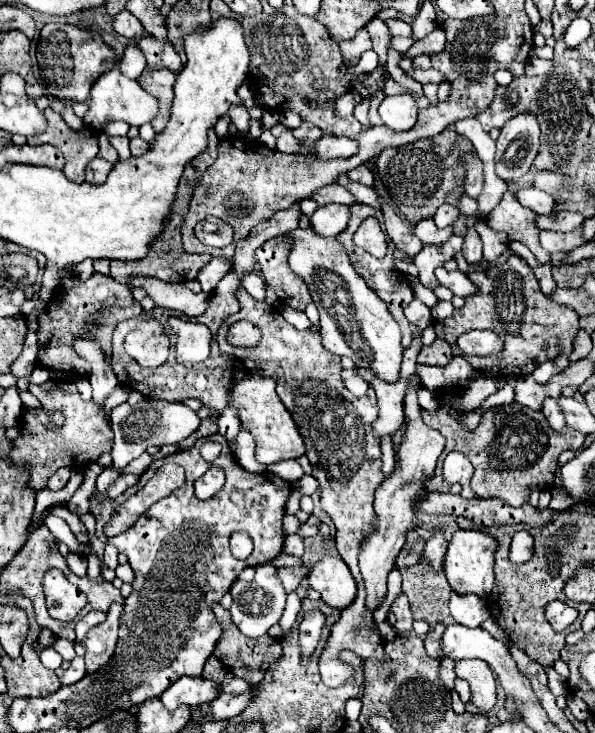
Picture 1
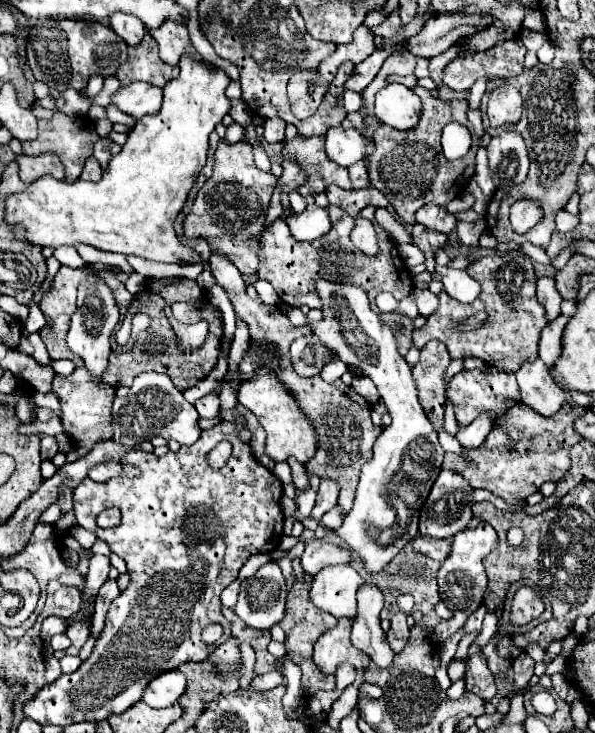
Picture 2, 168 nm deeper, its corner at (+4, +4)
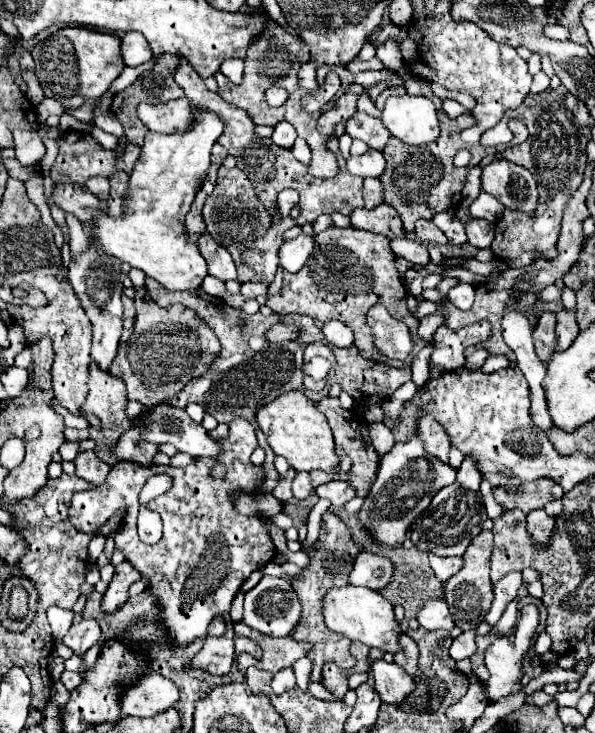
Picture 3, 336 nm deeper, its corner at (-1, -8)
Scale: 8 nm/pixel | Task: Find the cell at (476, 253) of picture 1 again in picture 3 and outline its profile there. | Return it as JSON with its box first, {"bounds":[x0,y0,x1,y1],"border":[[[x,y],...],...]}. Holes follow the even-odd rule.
{"bounds":[465,218,493,248],"border":[[[471,218],[465,224],[467,236],[469,236],[469,244],[475,248],[489,248],[493,242],[493,224],[481,218]]]}

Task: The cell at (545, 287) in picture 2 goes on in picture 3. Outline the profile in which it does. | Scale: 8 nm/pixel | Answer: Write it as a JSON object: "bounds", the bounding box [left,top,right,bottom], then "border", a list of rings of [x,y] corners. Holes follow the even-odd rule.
{"bounds":[533,312,557,364],"border":[[[545,312],[541,316],[539,324],[533,330],[533,342],[535,342],[535,350],[537,350],[539,360],[543,364],[547,364],[551,354],[555,352],[555,344],[557,344],[557,338],[555,338],[555,314],[553,312]]]}

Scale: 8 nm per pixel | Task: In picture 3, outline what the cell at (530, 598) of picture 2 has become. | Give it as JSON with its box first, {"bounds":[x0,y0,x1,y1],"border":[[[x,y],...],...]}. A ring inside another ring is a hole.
{"bounds":[485,604,539,702],"border":[[[525,604],[521,608],[521,616],[519,622],[515,624],[513,634],[509,636],[499,636],[487,650],[485,650],[485,666],[491,672],[491,678],[487,680],[485,688],[487,688],[487,696],[491,702],[497,702],[503,696],[509,696],[513,692],[521,690],[521,678],[523,678],[523,658],[527,654],[527,650],[531,648],[535,630],[537,630],[537,622],[539,622],[539,610],[535,604]]]}

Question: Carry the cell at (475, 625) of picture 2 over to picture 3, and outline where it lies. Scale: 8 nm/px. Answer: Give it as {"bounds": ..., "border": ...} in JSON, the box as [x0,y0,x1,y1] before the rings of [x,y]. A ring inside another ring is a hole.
{"bounds":[487,572,523,624],"border":[[[509,572],[495,584],[495,600],[493,600],[491,612],[487,614],[487,622],[495,624],[501,618],[505,606],[517,596],[517,590],[521,584],[523,584],[521,572]]]}

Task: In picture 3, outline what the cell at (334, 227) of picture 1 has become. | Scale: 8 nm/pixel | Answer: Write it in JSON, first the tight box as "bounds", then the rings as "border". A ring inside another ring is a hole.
{"bounds":[279,234,313,272],"border":[[[299,234],[293,240],[287,240],[281,248],[279,248],[279,266],[285,272],[299,272],[301,266],[305,264],[305,260],[311,256],[313,252],[313,236],[305,236]]]}

